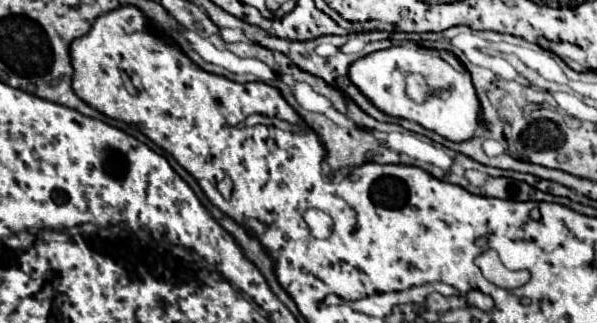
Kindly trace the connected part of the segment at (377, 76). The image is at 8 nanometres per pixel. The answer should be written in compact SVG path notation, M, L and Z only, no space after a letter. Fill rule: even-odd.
M400 45L400 47L390 47L384 51L370 53L352 63L350 79L384 113L416 121L422 127L436 131L448 141L468 141L476 135L476 129L482 127L482 103L474 93L474 83L470 73L456 71L452 65L436 57L432 51L414 45ZM410 71L422 73L430 83L430 93L432 93L430 105L414 105L412 101L406 99L402 77Z

